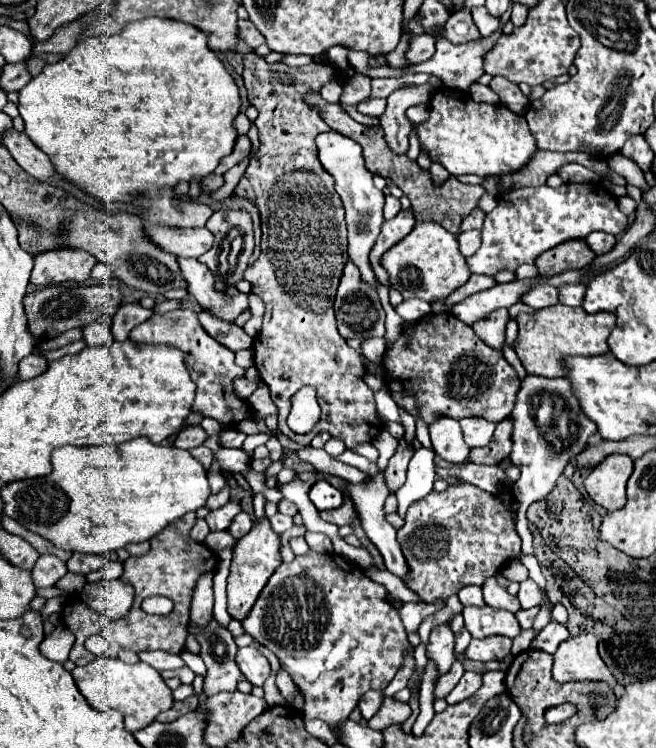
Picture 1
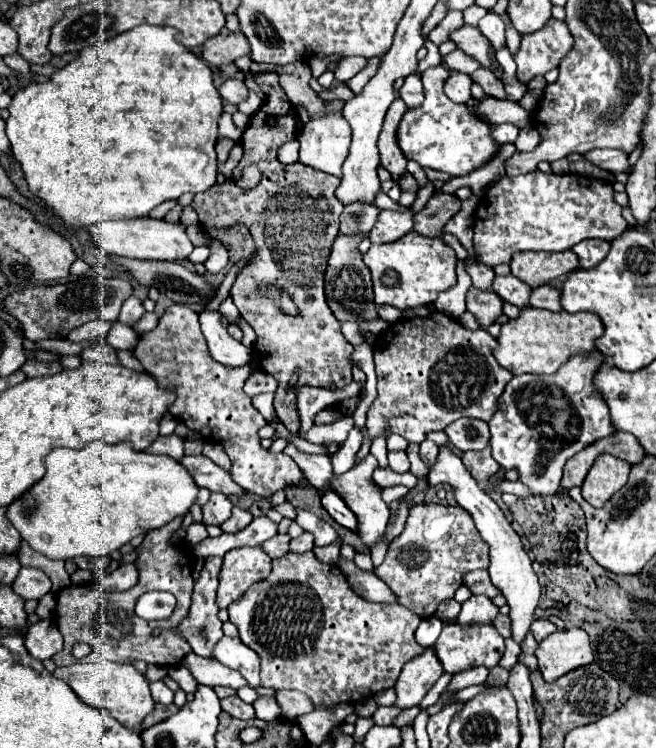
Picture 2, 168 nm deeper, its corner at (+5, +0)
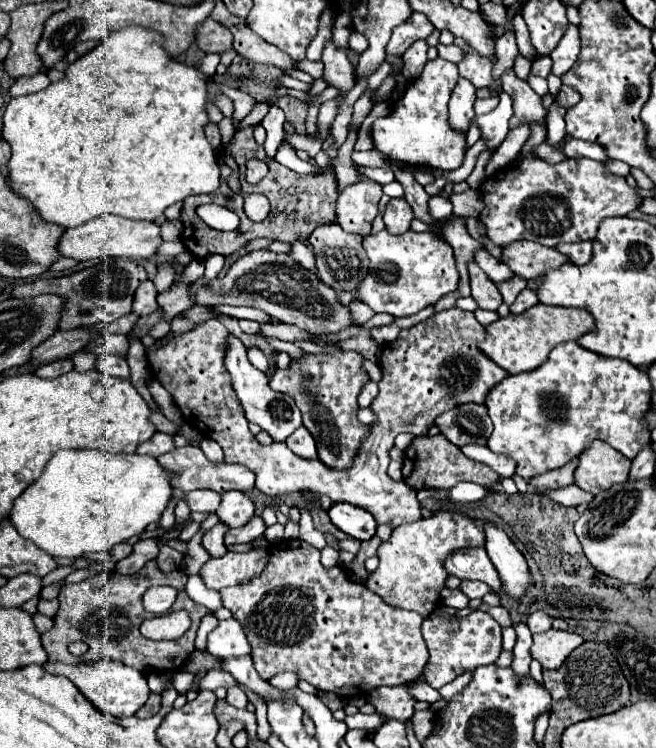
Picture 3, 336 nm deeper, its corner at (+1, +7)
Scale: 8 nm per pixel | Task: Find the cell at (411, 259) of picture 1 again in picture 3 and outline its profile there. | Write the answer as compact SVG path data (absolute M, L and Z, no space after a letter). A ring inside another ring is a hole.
M388 231L374 233L364 239L364 249L370 259L370 273L358 283L356 299L366 303L374 313L388 313L392 317L410 317L430 305L434 305L446 293L458 289L458 269L454 263L454 251L448 243L440 241L432 233L406 231L404 235L390 235Z

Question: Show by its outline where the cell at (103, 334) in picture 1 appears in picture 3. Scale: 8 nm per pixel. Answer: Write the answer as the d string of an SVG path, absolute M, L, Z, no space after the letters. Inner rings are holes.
M102 355L102 357L98 357L98 365L96 367L106 377L130 379L130 367L128 367L128 363L122 357L118 357L118 355Z

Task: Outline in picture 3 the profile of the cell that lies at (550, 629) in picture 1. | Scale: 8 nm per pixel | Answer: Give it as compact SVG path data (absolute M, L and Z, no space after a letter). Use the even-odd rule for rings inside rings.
M536 611L528 617L526 625L532 633L542 633L542 631L548 631L552 627L552 619L544 611Z

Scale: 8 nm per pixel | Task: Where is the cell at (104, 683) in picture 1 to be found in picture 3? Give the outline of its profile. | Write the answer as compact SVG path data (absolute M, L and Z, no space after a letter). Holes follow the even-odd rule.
M98 661L98 663L78 663L78 665L66 665L66 663L44 663L42 665L50 675L64 675L70 679L78 691L102 713L110 717L132 717L148 699L150 689L146 683L146 675L138 673L136 669L130 669L128 665L116 663L116 661Z

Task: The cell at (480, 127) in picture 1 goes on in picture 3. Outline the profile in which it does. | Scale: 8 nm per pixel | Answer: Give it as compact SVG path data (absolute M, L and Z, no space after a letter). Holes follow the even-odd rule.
M428 61L422 75L406 85L404 95L394 103L394 111L376 119L370 125L374 149L390 161L400 161L410 167L432 167L452 171L462 165L466 135L454 133L448 125L448 102L459 79L458 69L450 61Z

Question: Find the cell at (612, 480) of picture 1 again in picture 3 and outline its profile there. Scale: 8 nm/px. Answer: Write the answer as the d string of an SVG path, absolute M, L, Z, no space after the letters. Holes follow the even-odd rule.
M592 441L578 457L578 469L574 471L574 485L598 495L610 485L624 483L630 473L630 459L622 457L616 449L610 449L604 441Z

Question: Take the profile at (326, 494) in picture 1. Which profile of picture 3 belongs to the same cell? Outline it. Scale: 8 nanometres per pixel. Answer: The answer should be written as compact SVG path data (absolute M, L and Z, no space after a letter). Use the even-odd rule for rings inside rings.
M336 503L328 511L328 515L340 531L358 541L368 541L376 533L376 519L362 507L350 503Z

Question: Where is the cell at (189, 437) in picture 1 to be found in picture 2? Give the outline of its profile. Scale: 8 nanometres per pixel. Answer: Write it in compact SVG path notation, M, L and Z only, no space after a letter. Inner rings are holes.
M170 434L170 436L160 436L150 448L148 448L150 454L168 454L176 460L180 460L184 456L184 438L176 436L176 434Z

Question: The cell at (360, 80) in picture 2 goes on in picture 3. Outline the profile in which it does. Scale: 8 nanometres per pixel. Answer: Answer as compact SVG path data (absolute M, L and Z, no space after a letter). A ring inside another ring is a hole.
M412 13L408 17L406 23L398 25L392 33L392 39L386 47L386 53L390 55L404 55L404 51L418 39L426 39L430 33L434 31L434 27L430 25L428 17L422 17L420 13Z

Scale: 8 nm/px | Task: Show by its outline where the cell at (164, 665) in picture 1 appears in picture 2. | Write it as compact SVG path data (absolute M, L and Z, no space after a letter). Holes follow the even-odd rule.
M174 664L174 666L170 666L170 678L176 680L184 692L194 692L194 690L196 690L196 684L198 684L198 682L196 682L194 676L184 668L184 664Z

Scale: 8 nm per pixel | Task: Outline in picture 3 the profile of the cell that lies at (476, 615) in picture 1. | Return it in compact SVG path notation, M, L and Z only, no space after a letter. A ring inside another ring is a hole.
M464 579L460 583L460 591L464 595L468 595L470 599L482 599L490 591L490 587L486 583L482 583L482 581L468 581L468 579Z

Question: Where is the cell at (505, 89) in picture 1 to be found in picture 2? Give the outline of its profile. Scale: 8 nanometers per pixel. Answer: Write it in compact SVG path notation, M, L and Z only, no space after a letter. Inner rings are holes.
M478 70L478 72L472 72L470 74L474 82L478 82L484 92L492 98L504 98L506 96L506 90L504 90L504 84L490 72L490 70Z

